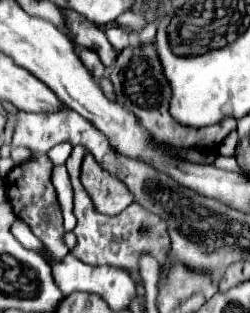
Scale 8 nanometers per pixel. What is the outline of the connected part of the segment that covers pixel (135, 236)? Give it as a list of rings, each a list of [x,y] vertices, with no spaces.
[[[76,145],[72,149],[72,155],[66,161],[66,169],[72,181],[74,189],[74,215],[78,219],[78,225],[74,227],[74,233],[78,237],[78,245],[72,249],[72,255],[78,257],[86,265],[110,265],[124,269],[132,277],[140,277],[140,267],[138,261],[142,253],[154,255],[160,267],[164,267],[170,251],[170,237],[168,237],[168,225],[164,225],[164,219],[156,217],[154,213],[148,213],[142,205],[128,205],[120,215],[102,215],[94,209],[94,203],[90,195],[86,193],[80,181],[80,169],[86,149]]]

